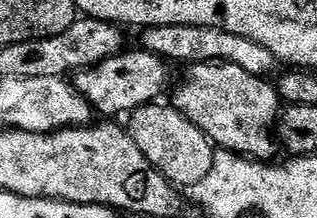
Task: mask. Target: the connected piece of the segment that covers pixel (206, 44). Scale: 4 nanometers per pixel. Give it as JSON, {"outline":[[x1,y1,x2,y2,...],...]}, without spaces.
{"outline":[[157,25,146,28,142,35,142,50,166,59,172,64,190,65,205,61,225,61,241,65,245,73,264,77,270,76,270,71,277,66,275,55,269,53,265,45,257,45,257,41,249,41,249,37,241,37,237,33,225,33,225,29,213,29,205,25]]}

